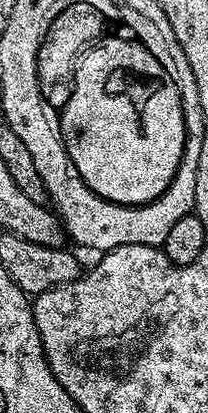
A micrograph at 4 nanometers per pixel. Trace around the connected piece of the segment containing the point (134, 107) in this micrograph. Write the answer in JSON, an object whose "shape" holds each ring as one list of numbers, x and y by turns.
{"shape":[[94,41,94,43,86,43,84,47,80,47,80,51,72,57,72,101,64,105,60,111,61,133,65,141,65,149,68,151,69,157,72,159,73,165,79,171,81,178,84,179,86,185,89,186,94,193,100,195,106,201,116,202,120,205,142,205,157,200,163,191,170,186,171,179,174,178,175,171,178,170,179,161,183,155,183,147,186,145,186,128,184,127,182,104,180,104,180,85,178,85,178,81,174,79,174,75,166,73,166,65,162,65,162,61,154,61,152,57,156,57,156,55,148,55,146,51,148,51,148,49,138,49,138,47,132,47,132,45,128,45,128,43,120,43,120,41,112,41,112,43,98,43,98,41]]}

